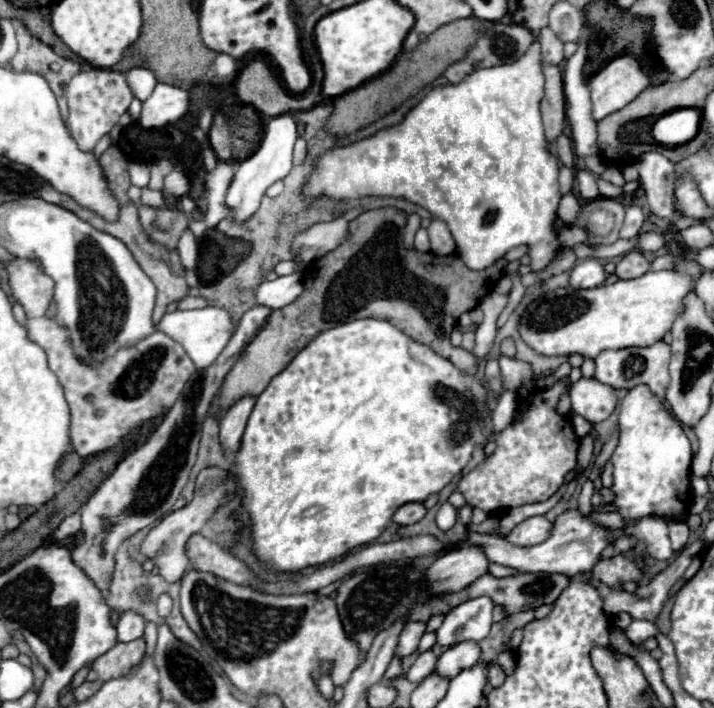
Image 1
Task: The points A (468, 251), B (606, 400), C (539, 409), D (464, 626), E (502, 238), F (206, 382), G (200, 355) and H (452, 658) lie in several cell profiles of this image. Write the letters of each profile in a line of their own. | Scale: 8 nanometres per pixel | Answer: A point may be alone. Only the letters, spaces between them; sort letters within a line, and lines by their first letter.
A E
B
C
D
F
G
H

